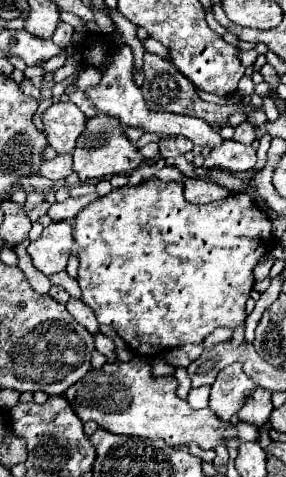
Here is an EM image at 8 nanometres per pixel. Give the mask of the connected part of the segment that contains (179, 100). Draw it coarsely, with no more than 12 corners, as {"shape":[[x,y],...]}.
{"shape":[[144,55],[142,93],[152,109],[226,125],[243,103],[214,105],[168,57]]}

